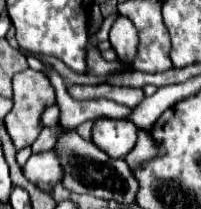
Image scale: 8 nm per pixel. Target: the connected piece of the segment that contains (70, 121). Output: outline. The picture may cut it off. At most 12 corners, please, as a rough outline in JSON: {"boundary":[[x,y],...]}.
{"boundary":[[42,61],[28,65],[48,71],[60,107],[60,125],[74,129],[88,119],[128,117],[134,109],[108,99],[74,101],[64,79]]}

